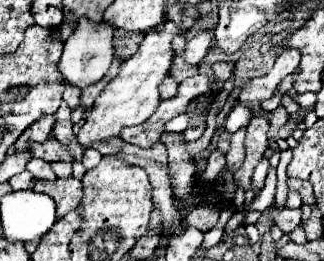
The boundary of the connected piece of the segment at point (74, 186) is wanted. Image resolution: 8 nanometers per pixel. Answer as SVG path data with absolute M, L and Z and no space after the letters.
M76 177L54 179L54 181L36 181L32 185L32 189L46 193L48 197L54 199L58 217L62 217L62 213L78 207L82 201L82 181Z

